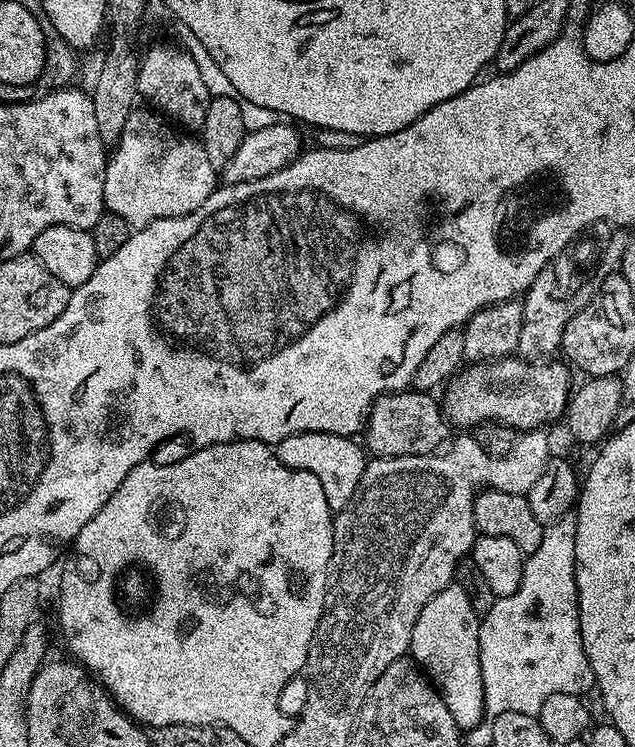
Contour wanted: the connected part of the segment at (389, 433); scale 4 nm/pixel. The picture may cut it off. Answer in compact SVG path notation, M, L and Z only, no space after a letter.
M405 390L379 396L368 410L366 448L373 457L427 456L445 447L450 425L443 407L432 392Z

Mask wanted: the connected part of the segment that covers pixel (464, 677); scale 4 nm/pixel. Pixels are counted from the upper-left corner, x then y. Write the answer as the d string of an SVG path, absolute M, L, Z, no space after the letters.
M453 582L434 594L426 606L422 606L422 614L418 614L418 622L414 622L412 631L411 659L436 685L437 692L446 702L446 710L450 710L450 718L454 718L456 727L461 730L481 727L480 719L486 716L482 666L478 654L480 621L481 617L476 615L474 606L470 606L470 598L466 598L466 590Z

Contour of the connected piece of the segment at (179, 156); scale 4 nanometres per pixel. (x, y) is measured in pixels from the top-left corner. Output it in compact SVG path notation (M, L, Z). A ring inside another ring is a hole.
M140 106L130 114L120 141L111 149L104 179L105 209L118 214L118 218L126 218L133 229L145 228L150 222L162 218L190 214L198 210L198 206L202 206L218 187L218 170L210 158L206 158L203 143L195 135L173 126L163 115L149 111Z

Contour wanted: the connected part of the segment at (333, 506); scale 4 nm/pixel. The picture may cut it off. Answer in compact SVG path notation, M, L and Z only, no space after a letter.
M303 432L292 434L282 443L275 445L276 457L287 468L297 468L303 472L314 474L318 482L322 482L322 491L328 499L328 505L333 514L341 512L348 505L353 494L358 490L358 482L362 482L362 474L366 463L366 452L356 445L357 441L350 436L326 434L325 432Z

